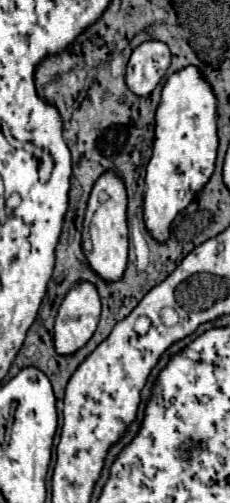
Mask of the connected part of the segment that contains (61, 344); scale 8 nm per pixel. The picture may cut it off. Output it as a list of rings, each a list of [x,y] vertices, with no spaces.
[[[78,282],[64,296],[56,326],[54,344],[58,354],[74,354],[94,334],[100,318],[100,296],[92,282]]]

